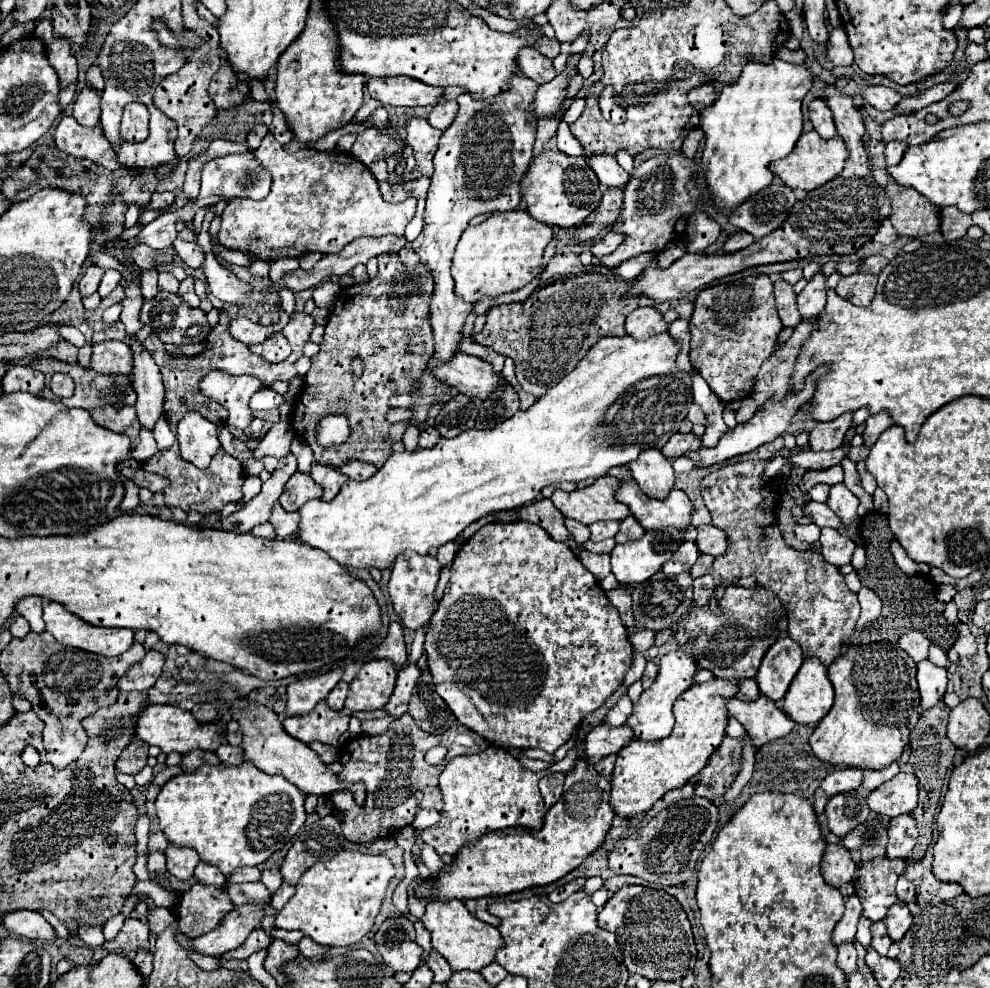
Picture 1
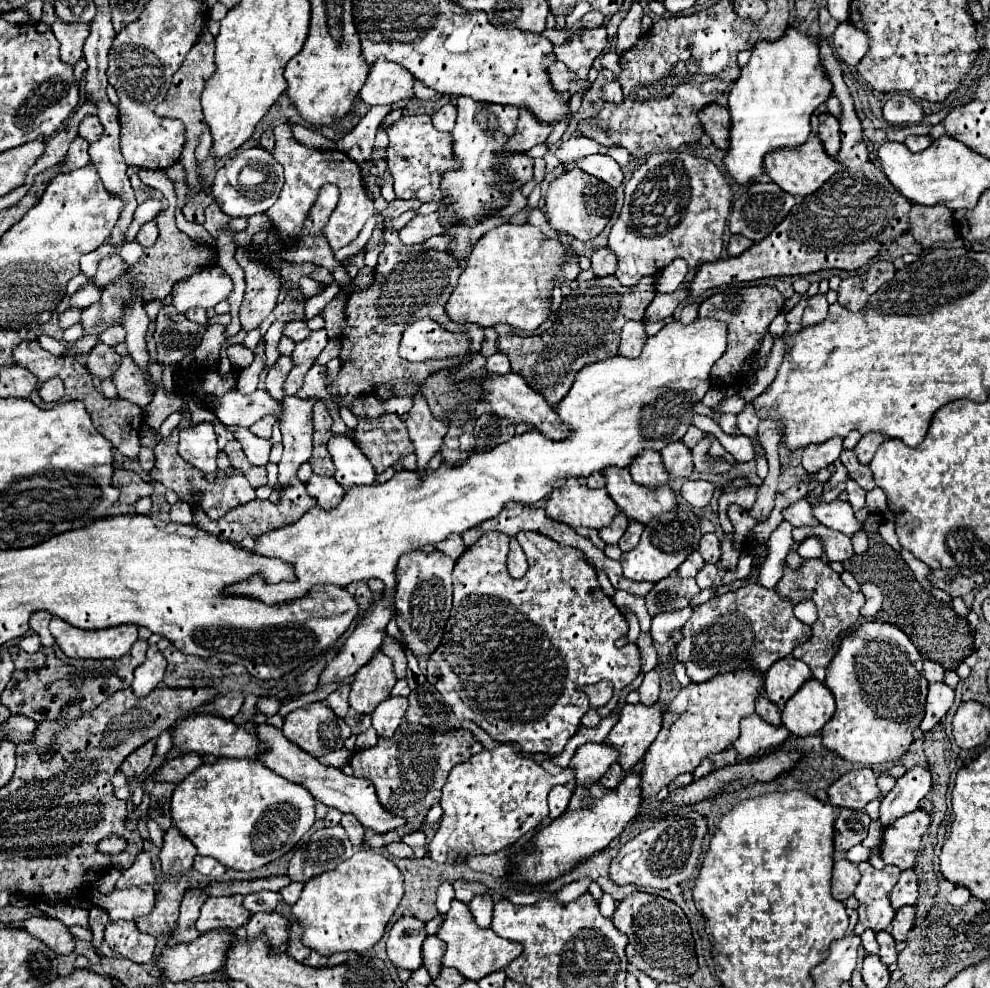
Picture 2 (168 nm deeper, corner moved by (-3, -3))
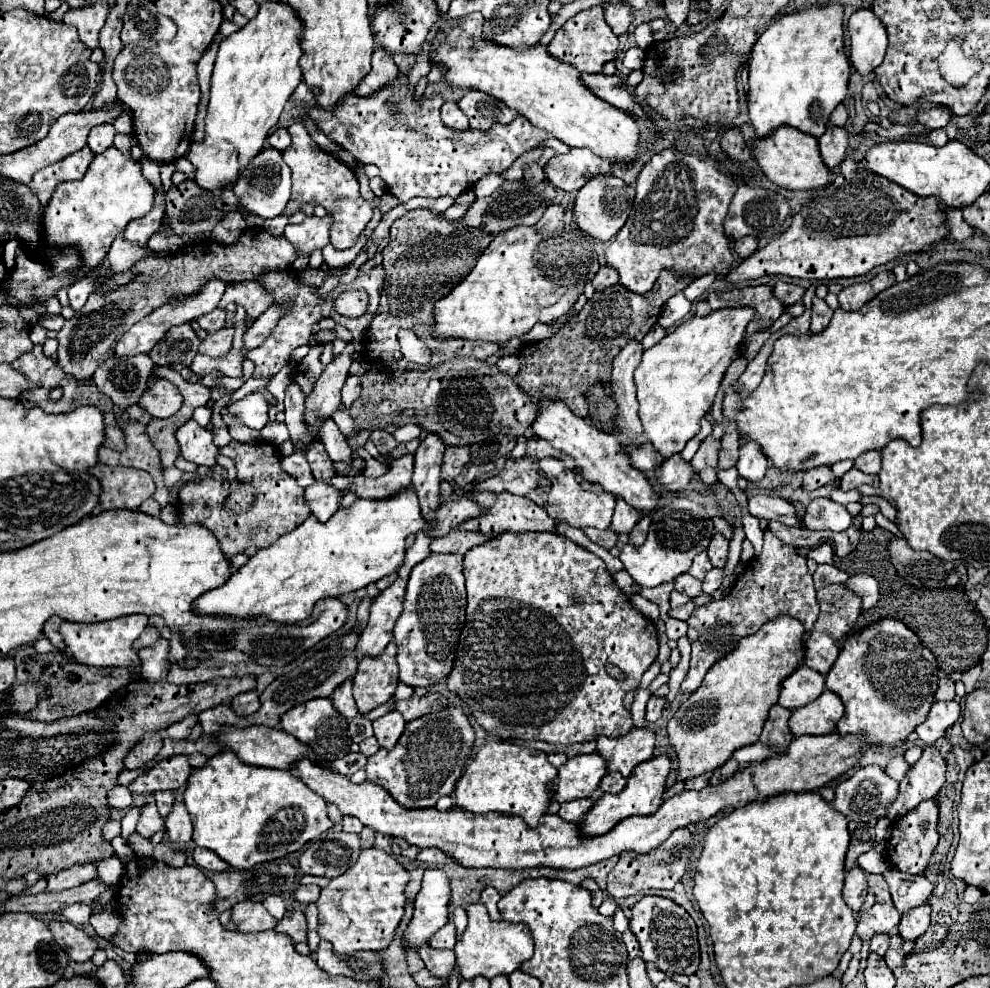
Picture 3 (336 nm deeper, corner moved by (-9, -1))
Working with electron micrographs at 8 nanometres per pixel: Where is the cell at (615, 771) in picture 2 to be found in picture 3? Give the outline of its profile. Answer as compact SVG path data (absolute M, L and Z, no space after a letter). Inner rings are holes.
M611 771L611 773L607 773L605 777L603 777L603 781L601 781L601 789L605 791L605 793L619 793L623 787L625 787L625 777L619 773L619 771Z

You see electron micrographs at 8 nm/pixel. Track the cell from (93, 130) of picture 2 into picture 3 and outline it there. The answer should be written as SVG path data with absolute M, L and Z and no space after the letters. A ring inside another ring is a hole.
M103 123L103 125L95 125L89 133L89 141L87 145L91 147L93 153L103 153L107 147L113 145L113 137L115 137L115 127L111 123Z

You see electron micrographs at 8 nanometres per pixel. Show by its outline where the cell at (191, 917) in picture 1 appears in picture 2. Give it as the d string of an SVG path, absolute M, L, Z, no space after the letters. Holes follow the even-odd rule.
M243 895L231 897L209 897L201 907L197 929L201 933L211 929L239 929L247 925L251 911L243 907Z

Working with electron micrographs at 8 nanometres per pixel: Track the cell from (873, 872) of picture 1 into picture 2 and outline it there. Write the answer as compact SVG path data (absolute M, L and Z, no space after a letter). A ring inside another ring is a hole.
M859 863L859 871L861 881L855 889L855 897L859 901L859 921L853 933L861 935L865 929L873 929L875 933L885 931L895 917L895 911L889 903L889 893L901 871L893 865L877 871L871 863Z

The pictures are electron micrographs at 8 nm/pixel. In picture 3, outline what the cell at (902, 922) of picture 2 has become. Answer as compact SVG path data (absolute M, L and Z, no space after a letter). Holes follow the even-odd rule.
M927 903L919 905L919 907L913 907L911 911L903 913L901 923L899 923L899 935L903 939L915 941L929 927L929 913L931 913L931 907Z

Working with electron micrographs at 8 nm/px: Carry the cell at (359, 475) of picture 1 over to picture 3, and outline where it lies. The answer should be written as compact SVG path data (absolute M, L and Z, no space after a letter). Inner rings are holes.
M327 419L327 423L323 423L323 427L321 427L321 441L323 441L329 457L335 463L351 465L351 461L353 461L353 449L349 447L347 437L339 431L339 427L335 425L333 419Z

